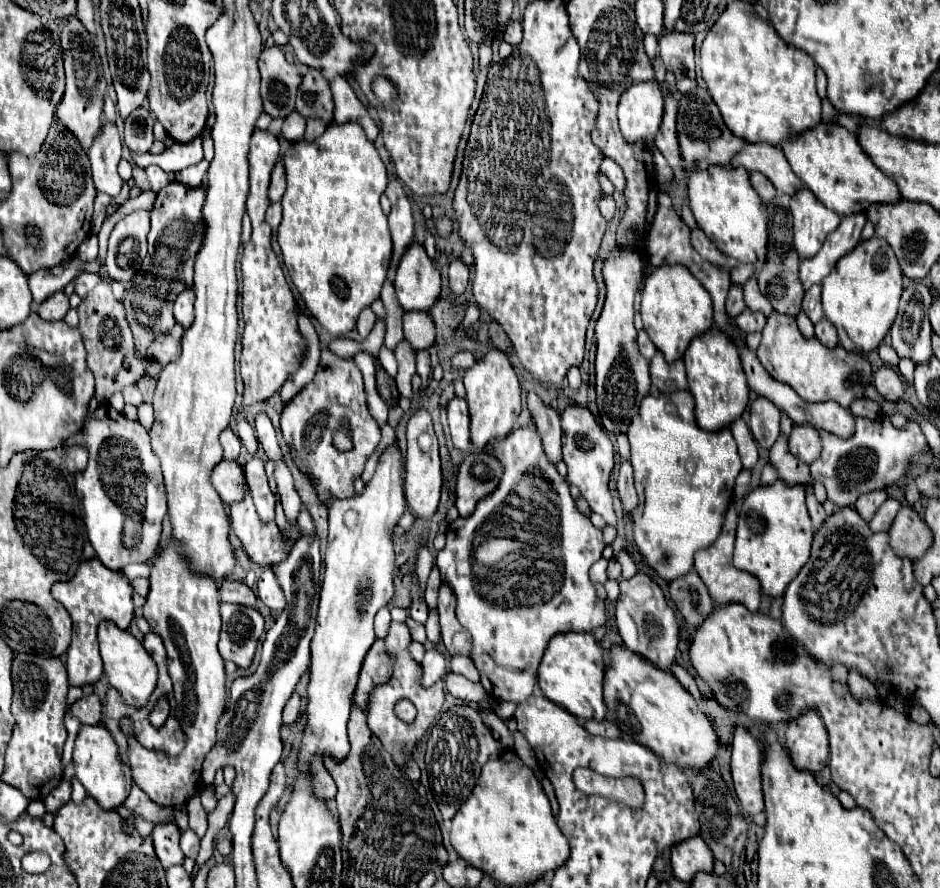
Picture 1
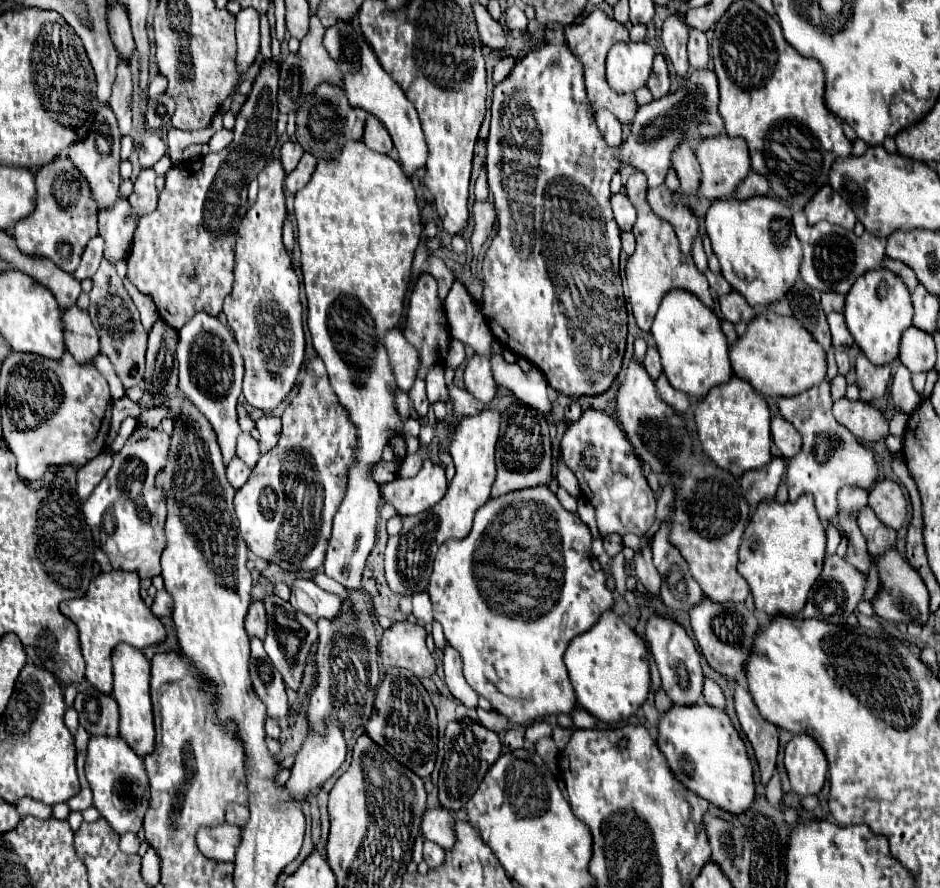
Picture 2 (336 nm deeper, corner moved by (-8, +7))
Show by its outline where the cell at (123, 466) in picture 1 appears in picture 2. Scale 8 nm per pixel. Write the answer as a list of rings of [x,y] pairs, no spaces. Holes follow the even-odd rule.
[[[137,424],[119,452],[113,452],[113,464],[103,480],[83,502],[85,522],[93,532],[93,540],[109,556],[113,570],[137,572],[141,578],[161,574],[159,556],[165,548],[165,494],[155,488],[155,476],[165,466],[169,454],[169,434],[163,430]]]

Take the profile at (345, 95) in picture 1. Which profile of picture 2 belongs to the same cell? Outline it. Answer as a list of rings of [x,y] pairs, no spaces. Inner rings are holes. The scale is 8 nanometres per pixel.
[[[373,114],[367,116],[363,142],[365,142],[369,148],[373,148],[373,150],[377,150],[377,152],[381,152],[381,154],[389,154],[389,152],[393,150],[393,142],[391,142],[391,136],[389,136],[387,128],[381,126],[381,122],[379,122]]]

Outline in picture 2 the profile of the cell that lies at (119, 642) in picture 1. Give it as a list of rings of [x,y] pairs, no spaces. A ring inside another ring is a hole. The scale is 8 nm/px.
[[[117,644],[113,648],[113,698],[121,706],[121,730],[119,734],[127,740],[127,744],[139,754],[145,756],[153,752],[155,746],[155,724],[153,724],[153,708],[149,696],[149,678],[151,678],[151,664],[143,656],[141,650],[129,644]]]

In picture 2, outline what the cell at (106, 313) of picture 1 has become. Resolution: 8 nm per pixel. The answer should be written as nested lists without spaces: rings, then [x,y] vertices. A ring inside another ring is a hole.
[[[103,260],[99,270],[95,272],[93,280],[93,288],[89,292],[91,296],[91,304],[89,304],[89,316],[93,320],[93,326],[99,334],[99,344],[101,344],[101,352],[109,356],[117,376],[123,382],[123,388],[129,390],[135,384],[143,382],[143,374],[145,374],[145,346],[147,346],[147,332],[141,326],[139,320],[139,312],[133,304],[133,300],[129,298],[127,290],[123,288],[121,278],[117,276],[115,264],[109,260]]]

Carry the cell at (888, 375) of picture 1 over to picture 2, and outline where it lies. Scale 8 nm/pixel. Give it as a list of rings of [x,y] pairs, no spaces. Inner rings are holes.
[[[859,354],[855,362],[855,372],[857,372],[857,386],[861,390],[861,400],[875,402],[887,394],[891,380],[891,368],[887,364],[883,366],[871,364],[865,354]]]

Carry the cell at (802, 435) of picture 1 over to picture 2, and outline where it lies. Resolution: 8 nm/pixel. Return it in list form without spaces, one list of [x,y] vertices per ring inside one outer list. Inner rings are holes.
[[[771,418],[771,436],[775,446],[785,458],[793,458],[801,452],[801,434],[795,426],[783,418]]]

